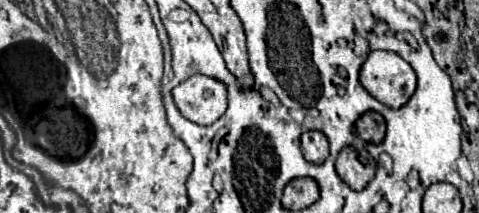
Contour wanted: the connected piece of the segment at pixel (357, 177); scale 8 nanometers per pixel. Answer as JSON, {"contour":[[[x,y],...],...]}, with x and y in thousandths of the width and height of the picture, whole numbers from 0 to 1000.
{"contour":[[[722,685],[701,751],[701,808],[735,892],[760,892],[781,836],[785,779],[777,779],[777,761],[760,761],[739,685]]]}

